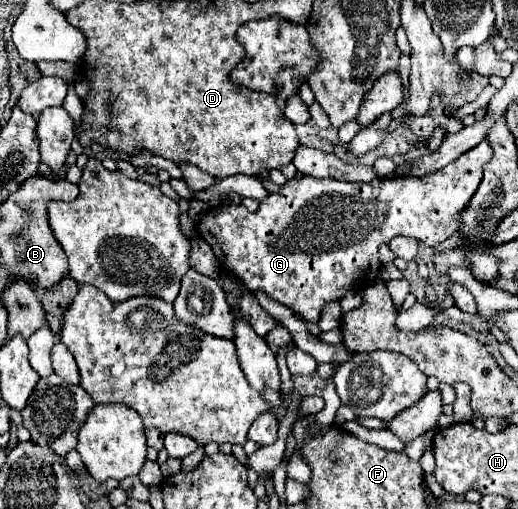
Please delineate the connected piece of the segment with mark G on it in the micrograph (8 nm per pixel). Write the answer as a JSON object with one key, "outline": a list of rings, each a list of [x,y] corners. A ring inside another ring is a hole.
{"outline":[[[484,139],[454,163],[424,177],[386,177],[370,183],[346,183],[314,177],[288,179],[278,191],[268,193],[268,197],[260,201],[256,213],[250,213],[244,205],[234,203],[212,207],[204,219],[200,219],[198,233],[206,243],[210,243],[222,269],[242,277],[250,291],[262,289],[272,299],[294,309],[302,319],[316,323],[326,303],[342,299],[350,289],[360,291],[378,277],[378,249],[392,237],[414,237],[430,247],[436,247],[438,243],[446,241],[446,237],[452,237],[460,225],[458,213],[478,189],[482,167],[492,159],[492,155],[492,145],[488,145]]]}

